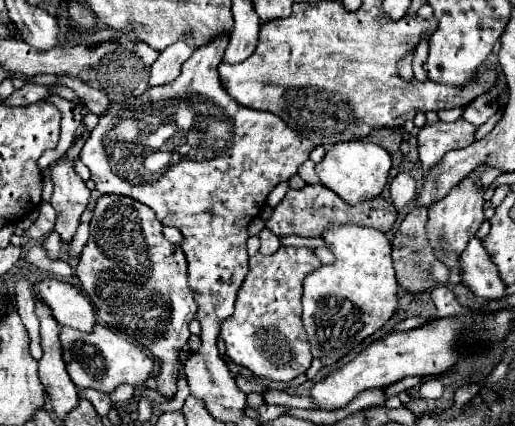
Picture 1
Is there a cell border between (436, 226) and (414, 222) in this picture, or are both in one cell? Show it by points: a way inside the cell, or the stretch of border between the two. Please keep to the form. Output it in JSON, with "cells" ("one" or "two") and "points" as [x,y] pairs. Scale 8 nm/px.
{"cells":"two","points":[[428,208],[427,239],[435,255],[449,268],[450,283]]}

